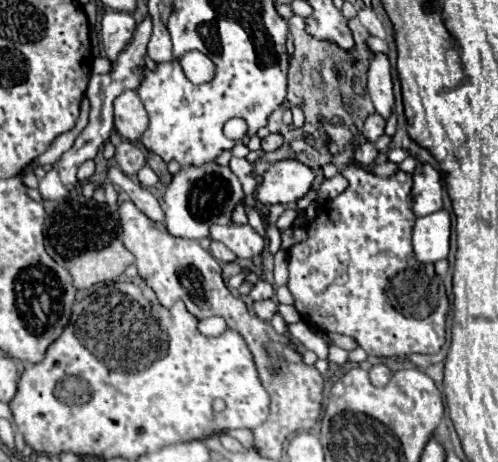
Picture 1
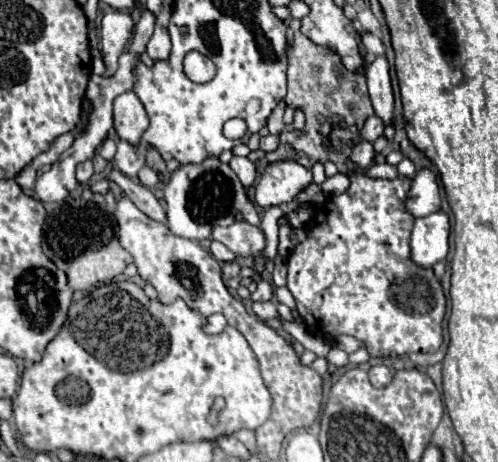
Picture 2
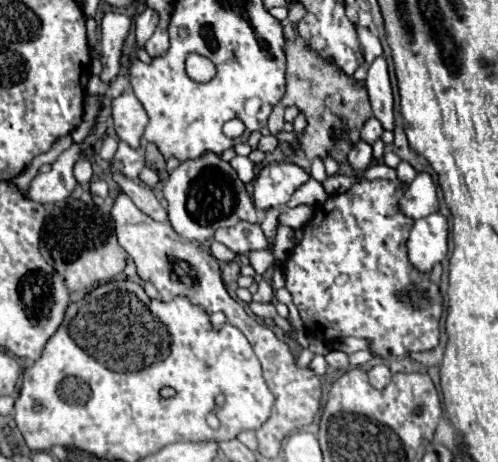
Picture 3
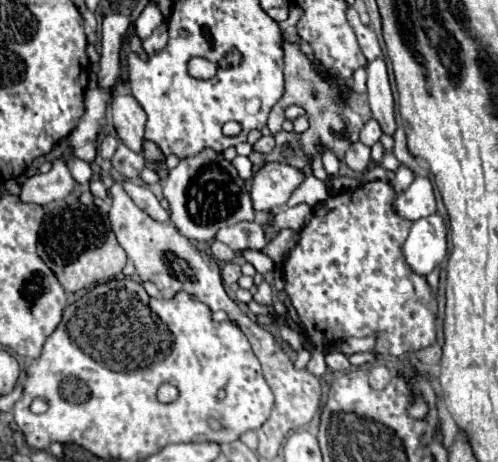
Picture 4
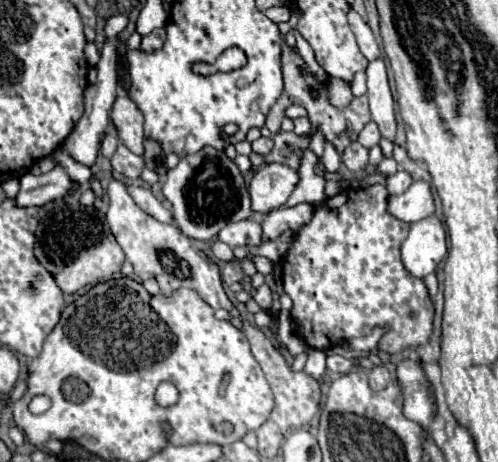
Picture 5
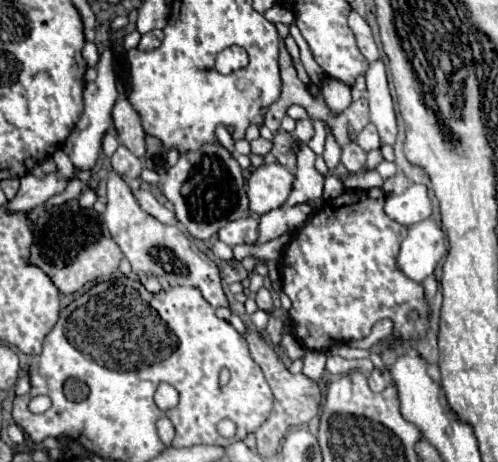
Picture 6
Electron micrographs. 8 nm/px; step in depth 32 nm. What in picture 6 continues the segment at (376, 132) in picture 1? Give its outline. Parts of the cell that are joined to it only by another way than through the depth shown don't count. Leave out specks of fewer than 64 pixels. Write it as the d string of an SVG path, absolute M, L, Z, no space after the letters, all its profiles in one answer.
M368 124L368 126L356 136L354 142L356 142L362 150L366 150L366 152L380 148L380 138L376 136L376 128L372 128L372 124Z

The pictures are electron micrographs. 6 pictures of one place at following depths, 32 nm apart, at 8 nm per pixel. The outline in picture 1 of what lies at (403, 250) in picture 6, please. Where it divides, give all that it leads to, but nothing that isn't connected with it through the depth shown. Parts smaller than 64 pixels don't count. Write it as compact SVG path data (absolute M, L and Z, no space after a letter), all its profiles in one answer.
M438 210L418 218L412 232L412 246L420 264L434 264L446 258L450 250L450 214Z

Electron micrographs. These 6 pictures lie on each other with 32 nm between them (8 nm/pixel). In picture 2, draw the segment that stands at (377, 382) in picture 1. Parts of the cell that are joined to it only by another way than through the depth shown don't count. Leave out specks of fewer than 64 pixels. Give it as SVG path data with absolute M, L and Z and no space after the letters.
M384 364L372 366L368 374L370 374L370 382L372 382L376 388L384 388L384 386L392 380L392 372L390 372Z

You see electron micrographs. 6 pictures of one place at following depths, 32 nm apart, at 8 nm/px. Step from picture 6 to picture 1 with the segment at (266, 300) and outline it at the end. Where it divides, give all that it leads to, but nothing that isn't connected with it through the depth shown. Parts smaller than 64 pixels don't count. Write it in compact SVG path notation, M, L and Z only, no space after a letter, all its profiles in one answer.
M258 280L254 284L250 296L252 296L252 300L268 300L268 298L274 296L274 286L270 282L266 282L266 280Z

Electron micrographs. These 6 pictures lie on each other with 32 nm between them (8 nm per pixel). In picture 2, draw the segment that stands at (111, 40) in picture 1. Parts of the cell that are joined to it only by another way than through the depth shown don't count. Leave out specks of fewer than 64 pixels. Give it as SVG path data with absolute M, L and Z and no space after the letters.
M110 10L102 18L102 60L106 64L106 72L102 74L104 78L114 76L118 68L118 56L122 54L128 38L132 36L134 22L130 14Z

